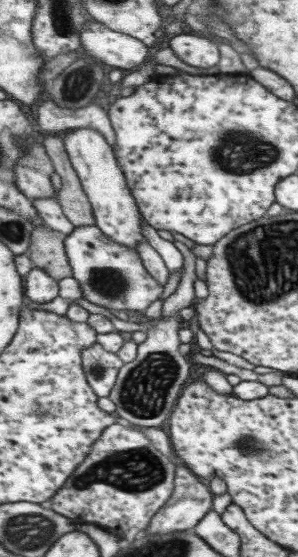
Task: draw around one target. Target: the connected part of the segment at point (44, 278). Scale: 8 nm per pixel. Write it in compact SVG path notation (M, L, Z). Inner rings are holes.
M35 266L24 279L25 296L28 302L44 304L60 296L60 281L44 269Z

